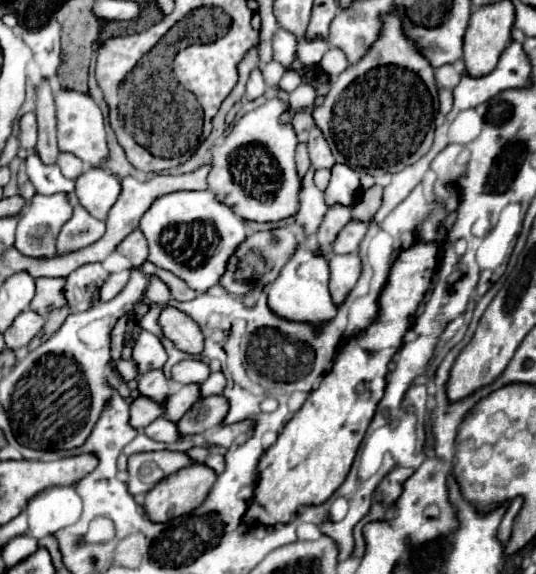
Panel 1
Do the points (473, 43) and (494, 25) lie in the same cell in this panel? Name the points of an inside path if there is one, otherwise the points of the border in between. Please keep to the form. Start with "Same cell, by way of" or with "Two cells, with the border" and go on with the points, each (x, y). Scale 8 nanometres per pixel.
Same cell, by way of (485, 38)

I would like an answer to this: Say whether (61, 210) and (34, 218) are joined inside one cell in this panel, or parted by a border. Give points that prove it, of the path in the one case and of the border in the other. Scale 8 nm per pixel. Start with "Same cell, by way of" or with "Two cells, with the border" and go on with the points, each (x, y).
Same cell, by way of (47, 216)

